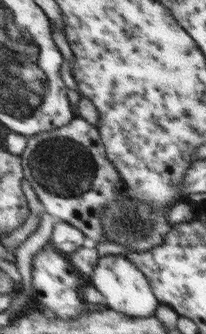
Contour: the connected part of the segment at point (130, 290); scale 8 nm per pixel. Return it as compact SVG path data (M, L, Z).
M129 254L103 256L90 282L105 294L108 308L126 313L131 317L154 317L158 315L158 309L163 304L154 292L147 274L139 264L129 258Z

